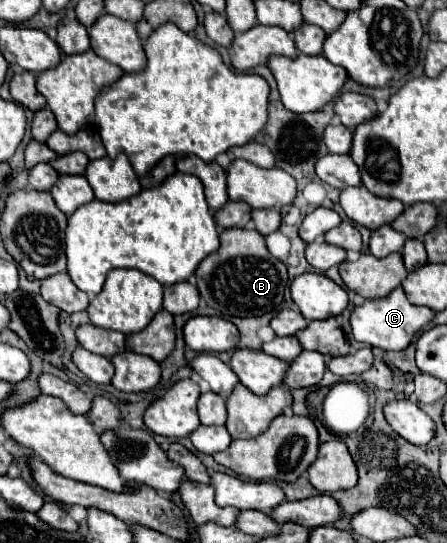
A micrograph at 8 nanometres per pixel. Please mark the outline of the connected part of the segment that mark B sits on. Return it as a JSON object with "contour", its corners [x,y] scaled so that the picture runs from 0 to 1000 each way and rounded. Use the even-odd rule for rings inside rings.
{"contour":[[[503,422],[490,440],[494,455],[436,503],[445,540],[463,562],[494,584],[570,584],[615,573],[633,558],[647,506],[642,492],[597,462],[588,433],[570,422]]]}

